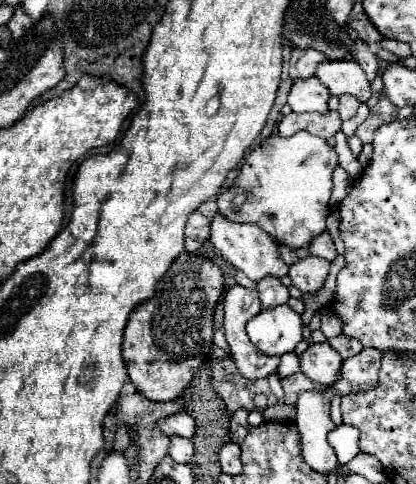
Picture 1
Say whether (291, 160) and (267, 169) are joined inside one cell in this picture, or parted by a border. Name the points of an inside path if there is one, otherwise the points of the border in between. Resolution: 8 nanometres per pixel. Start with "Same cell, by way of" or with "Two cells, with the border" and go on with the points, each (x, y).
Same cell, by way of (279, 167)

